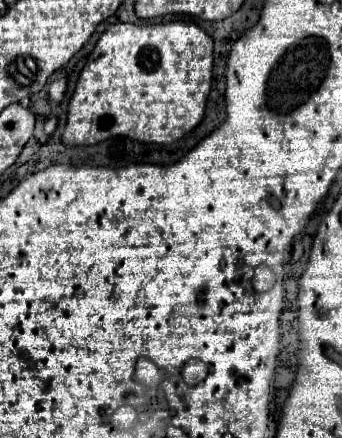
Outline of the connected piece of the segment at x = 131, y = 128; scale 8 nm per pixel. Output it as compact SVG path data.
M116 23L102 33L84 65L76 91L68 105L68 123L62 133L64 145L96 145L110 137L130 137L142 143L168 145L190 133L204 117L206 97L212 85L214 41L194 23Z

